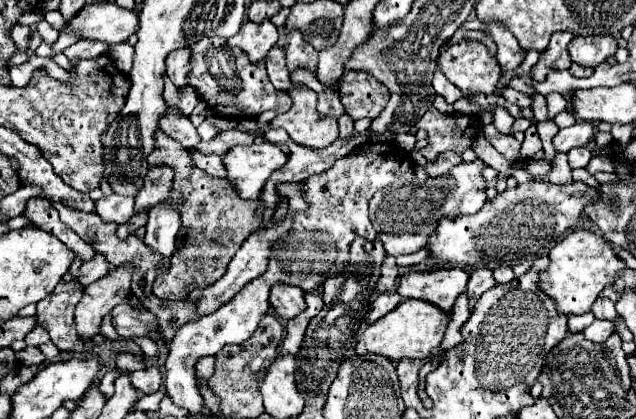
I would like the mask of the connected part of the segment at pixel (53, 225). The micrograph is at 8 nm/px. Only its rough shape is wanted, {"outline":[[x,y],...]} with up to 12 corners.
{"outline":[[29,199],[23,217],[83,261],[95,251],[57,217],[51,201]]}

